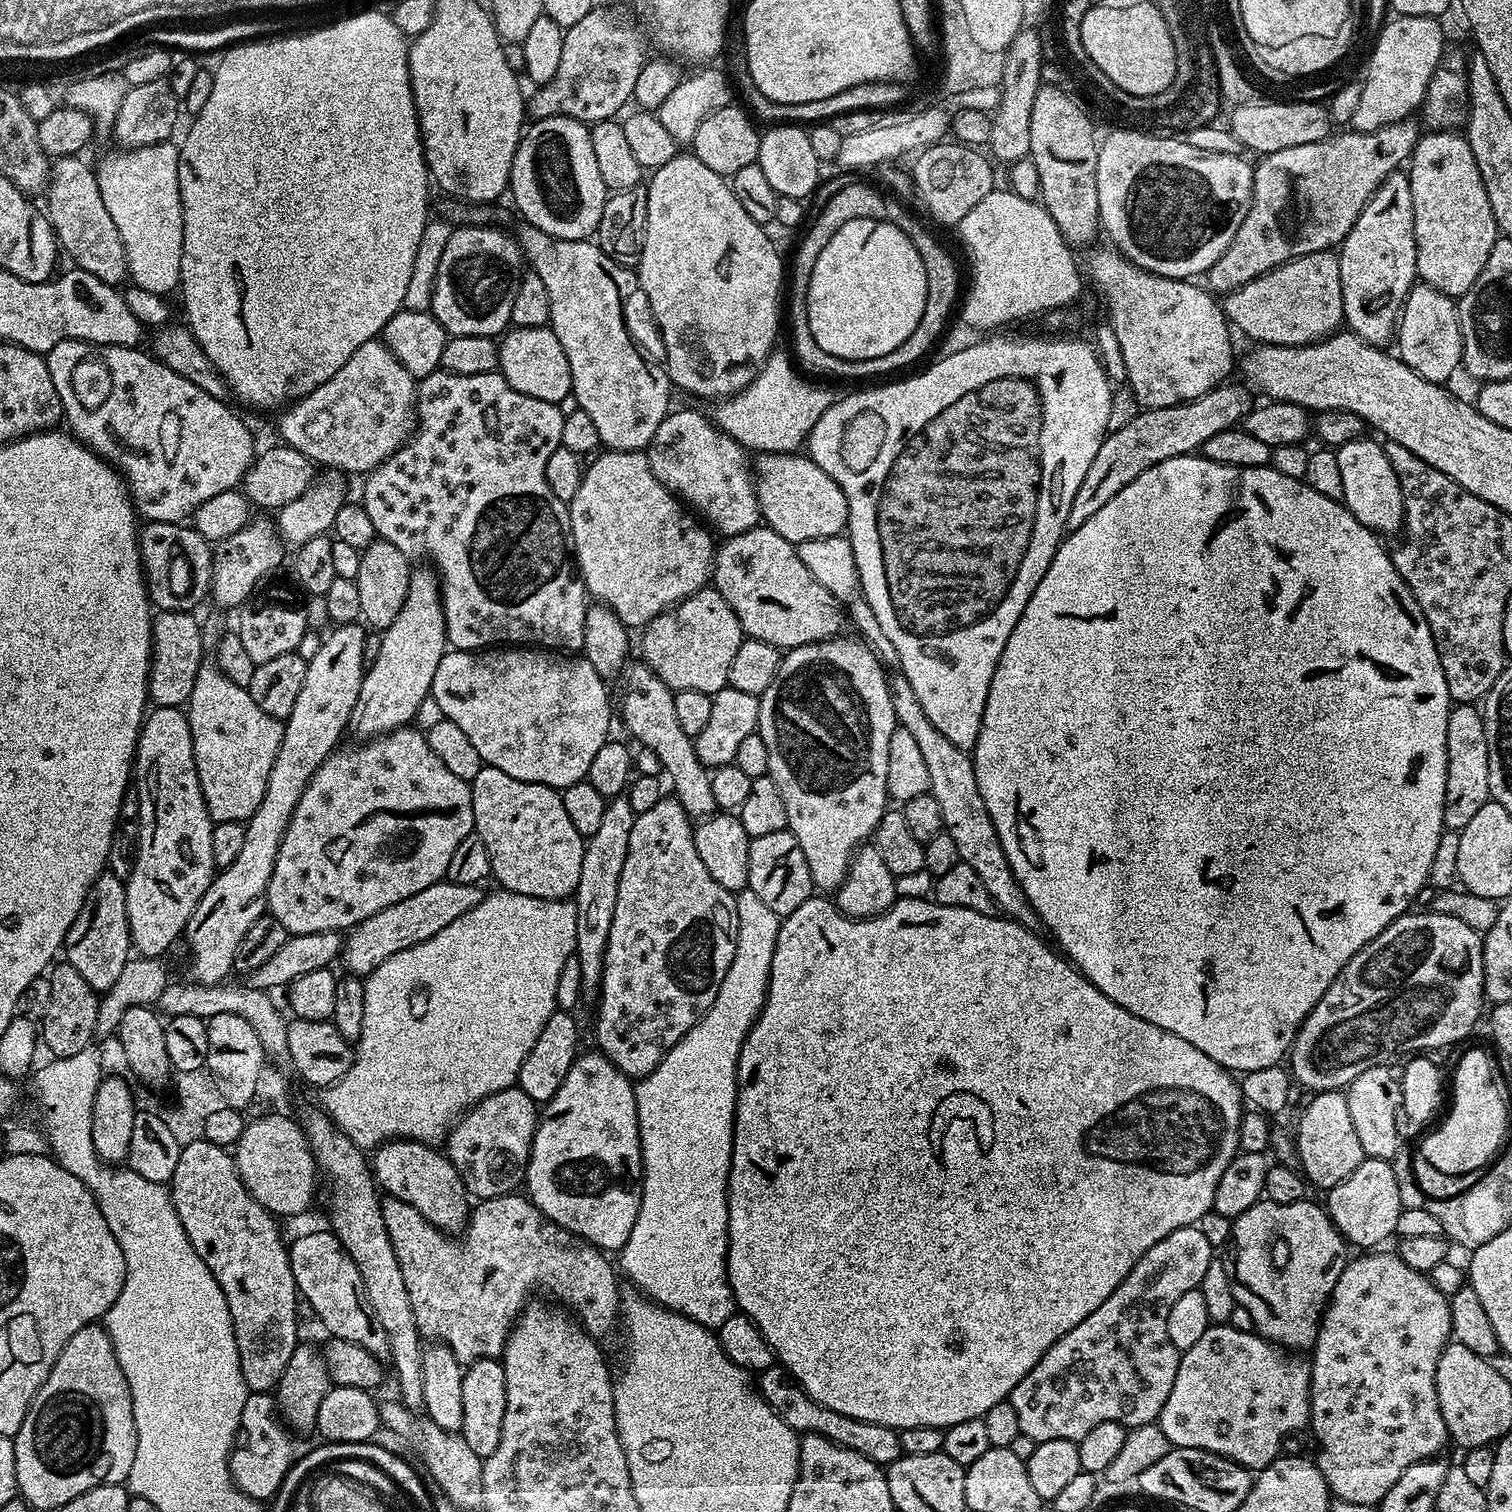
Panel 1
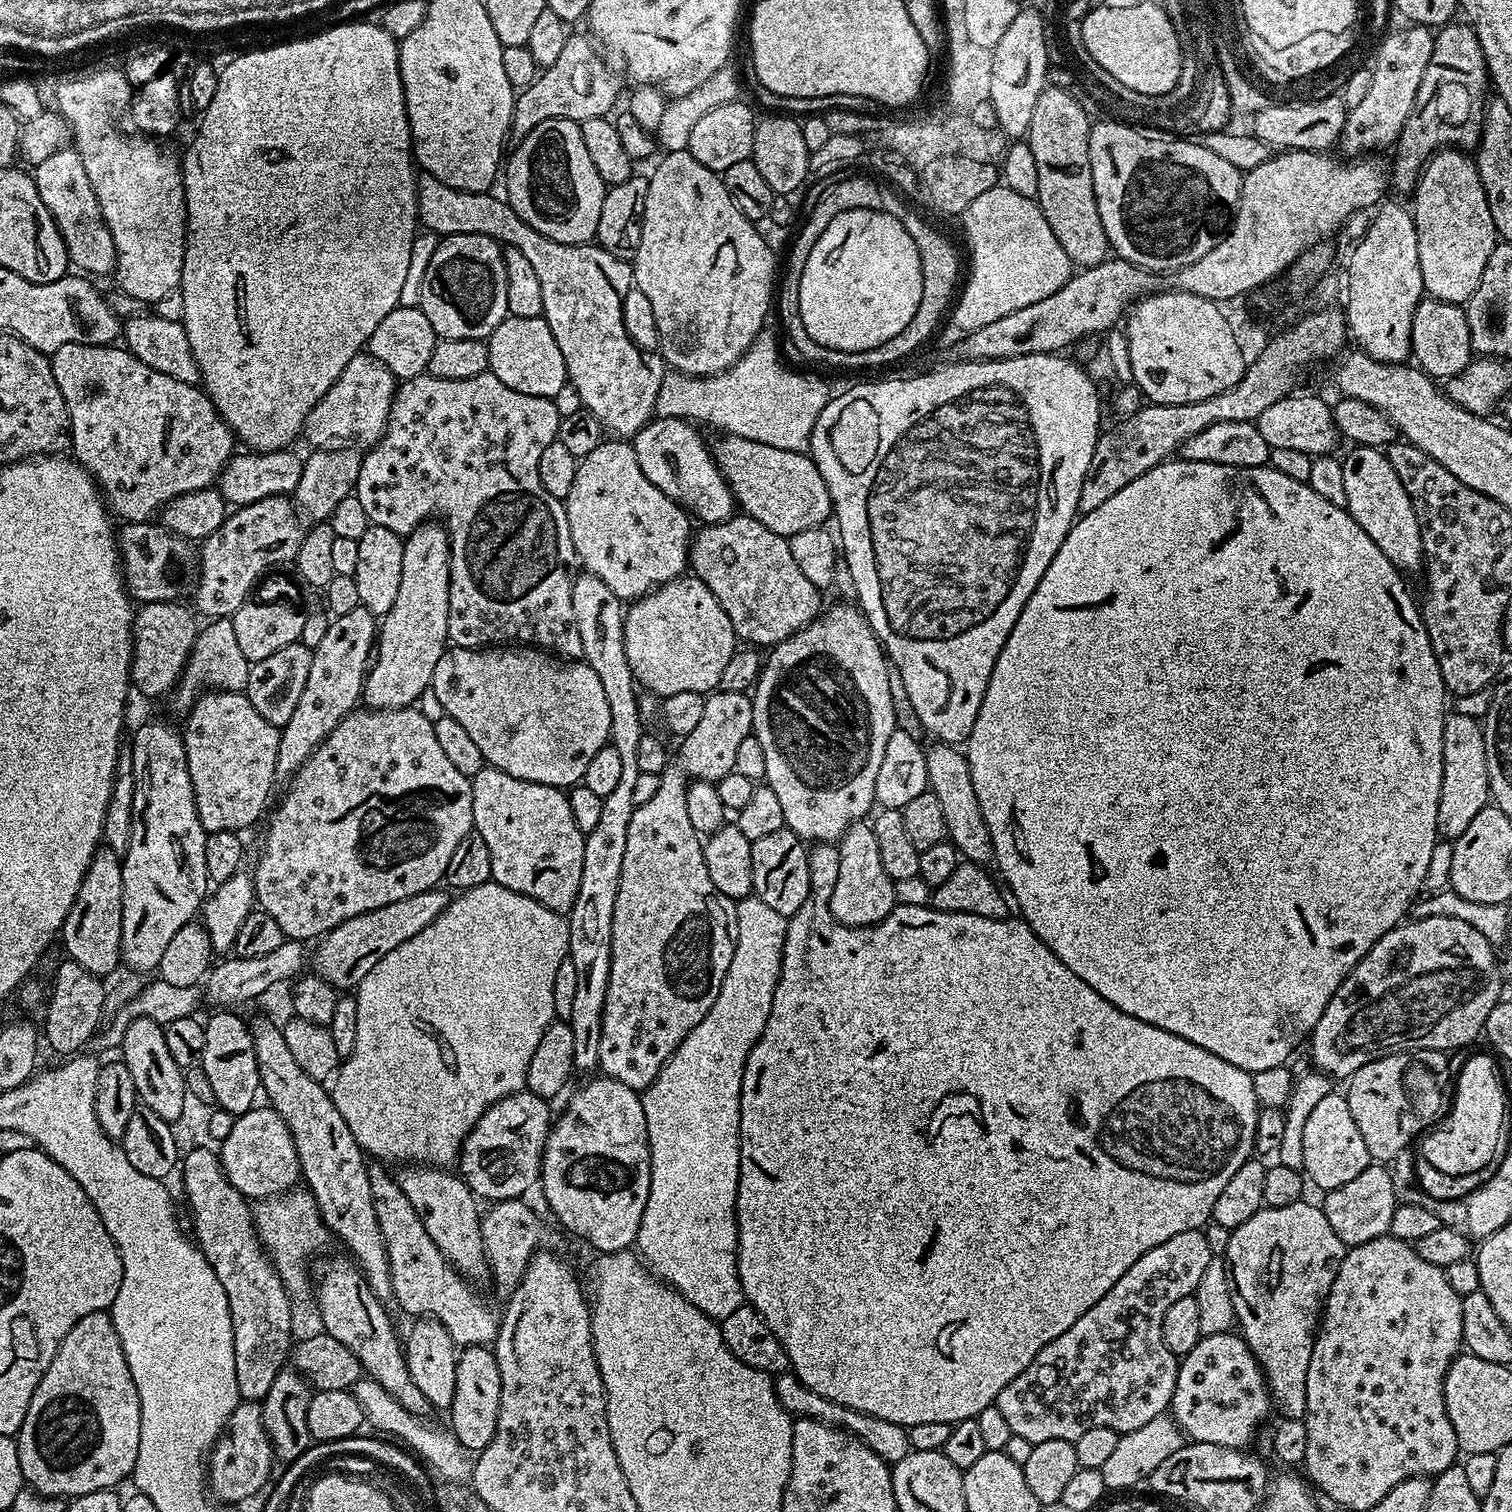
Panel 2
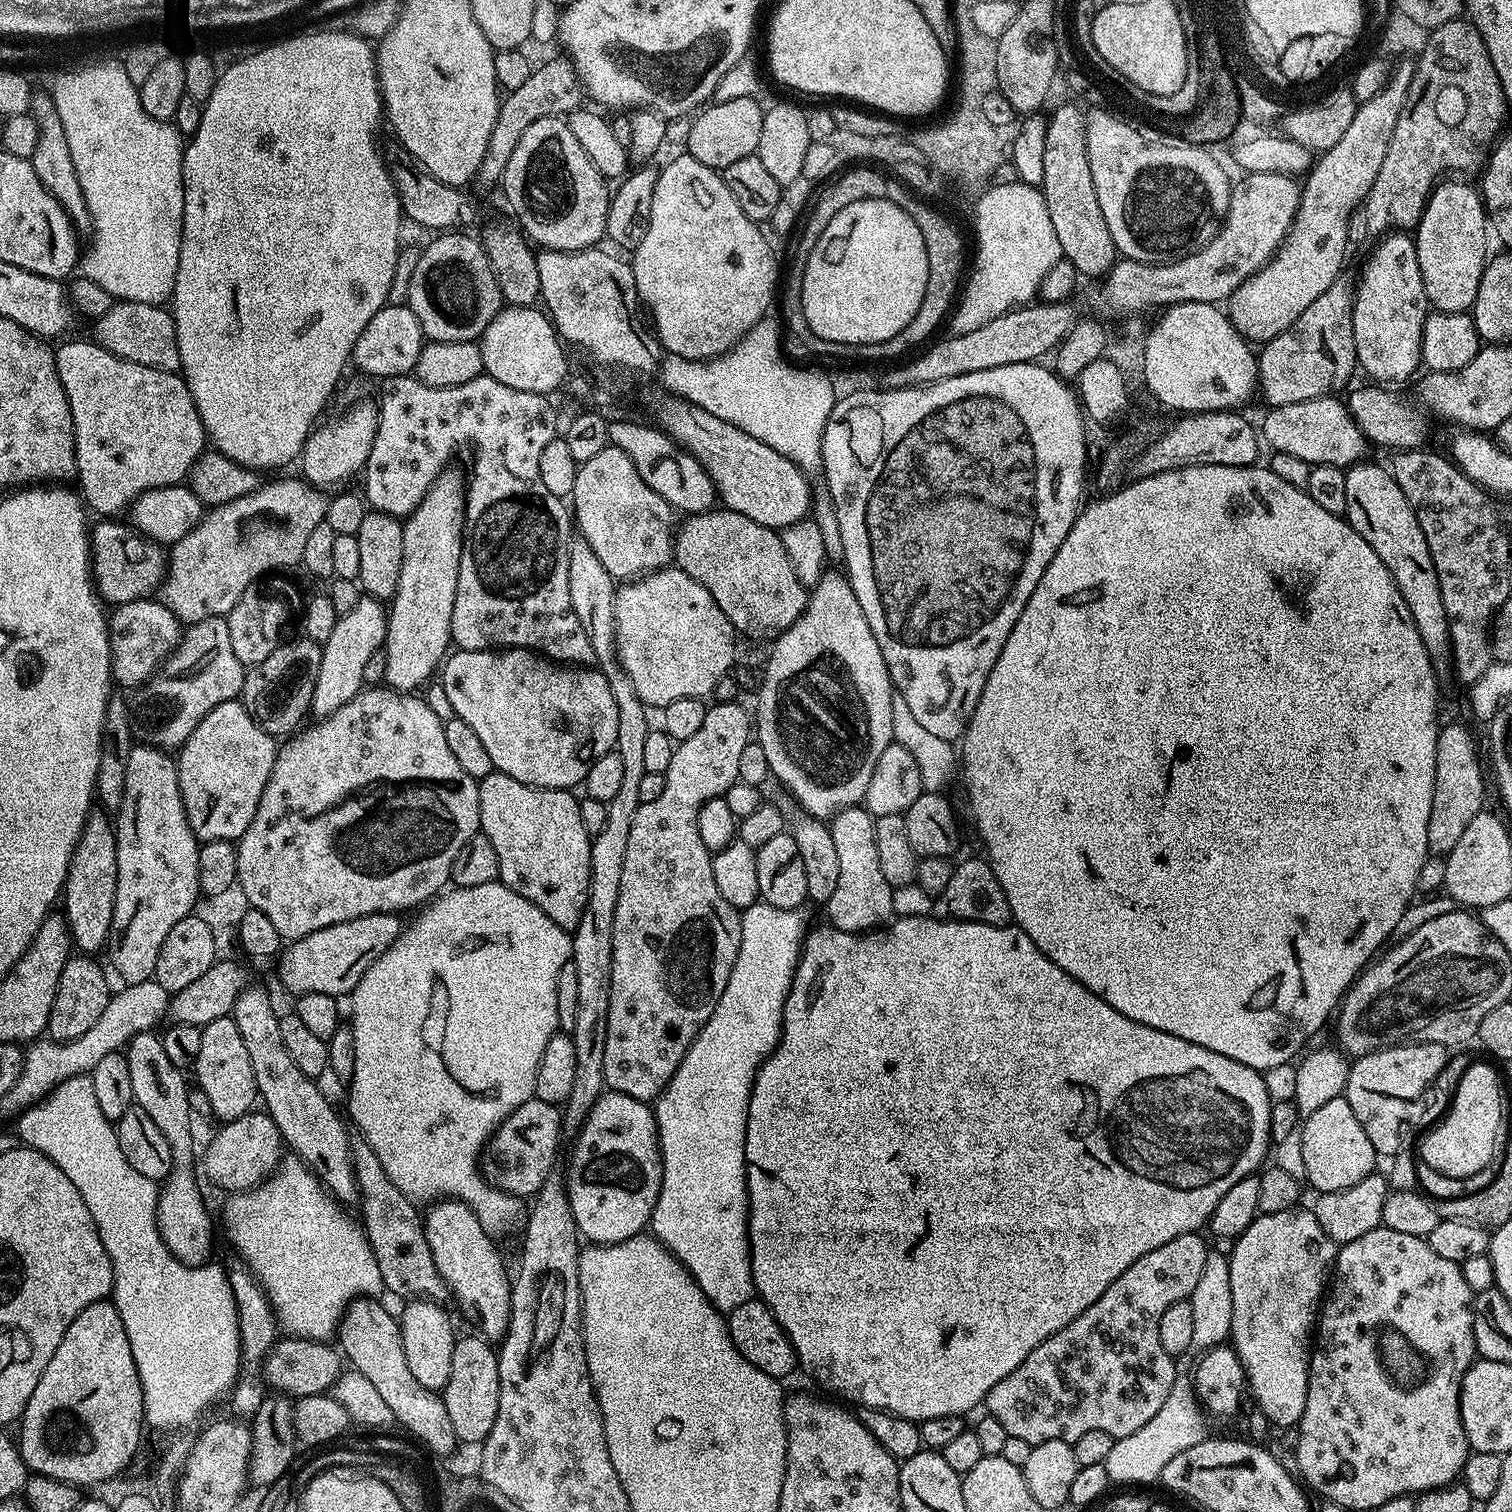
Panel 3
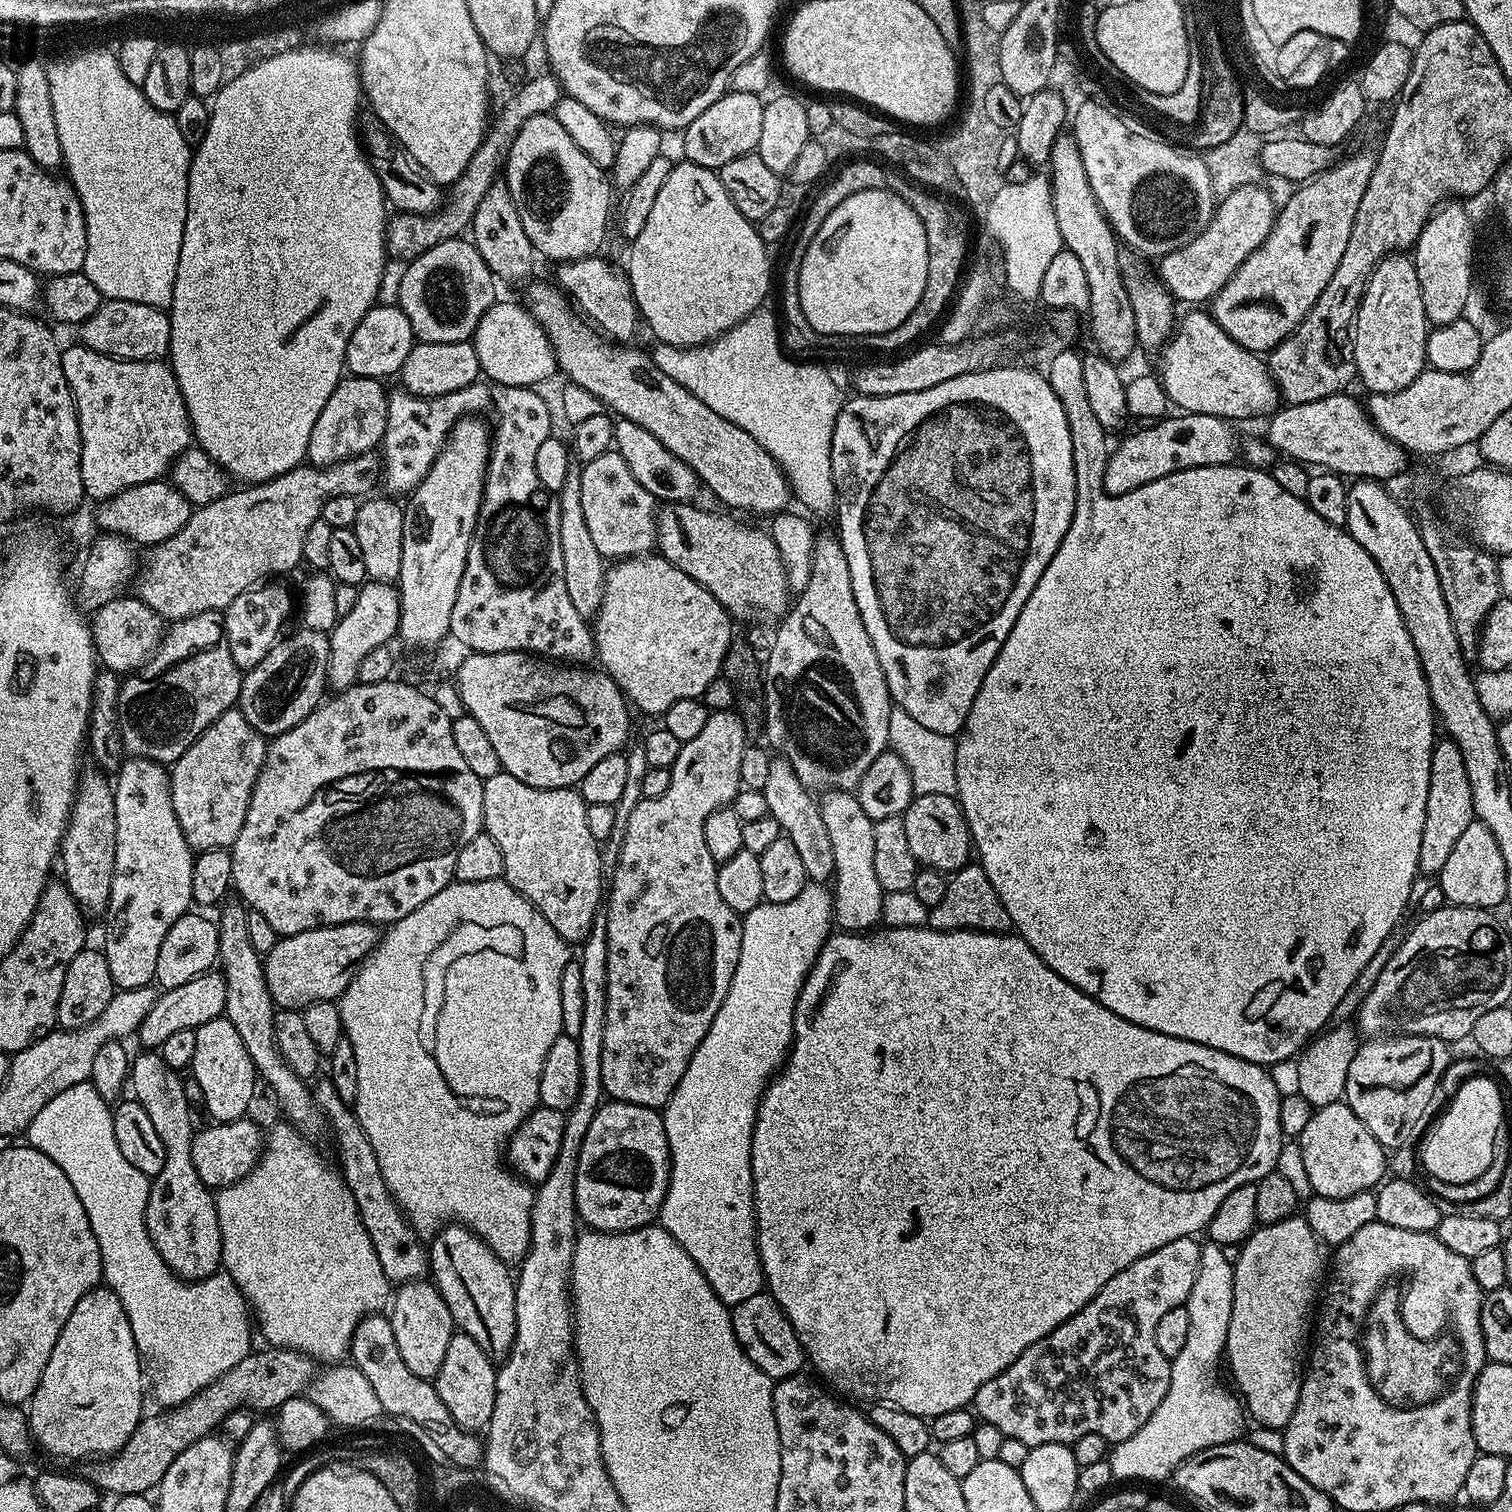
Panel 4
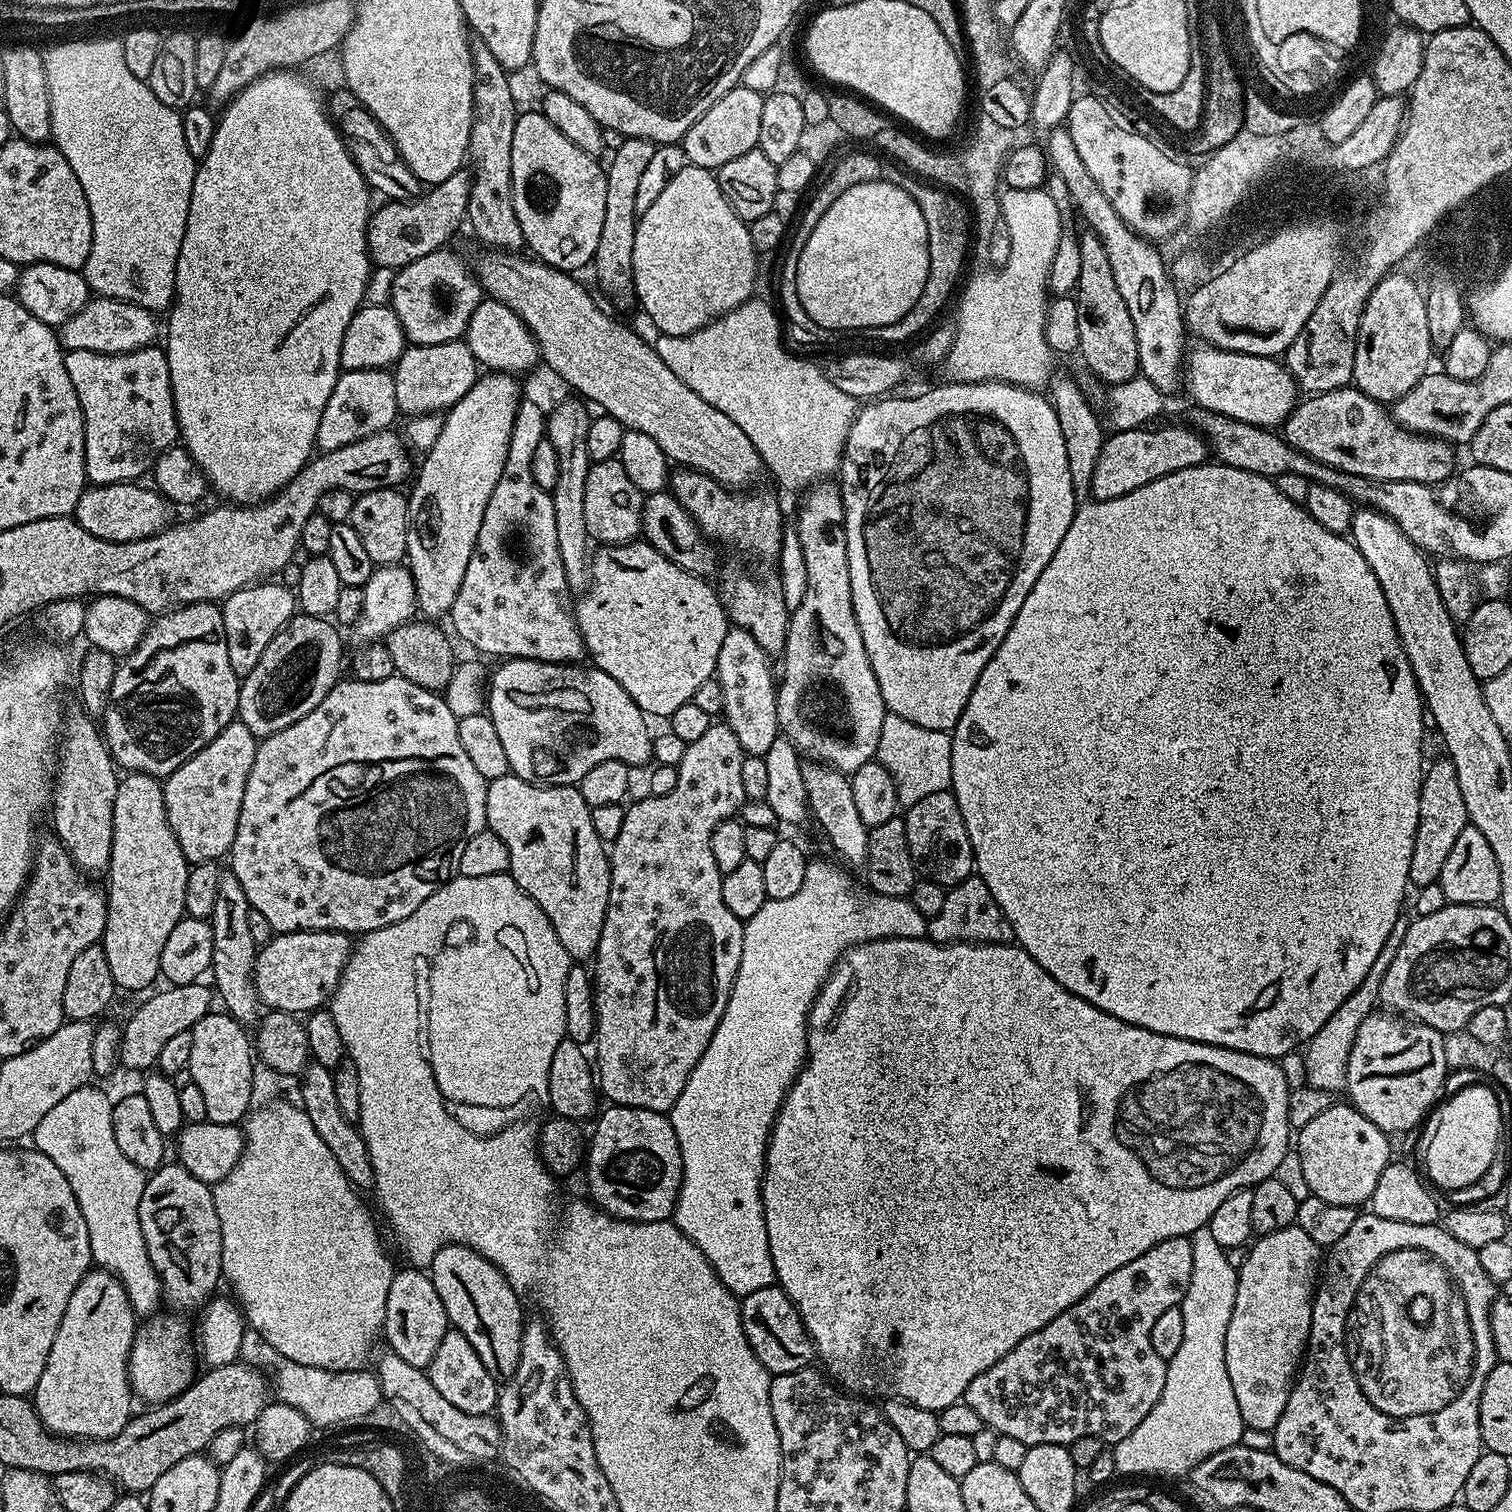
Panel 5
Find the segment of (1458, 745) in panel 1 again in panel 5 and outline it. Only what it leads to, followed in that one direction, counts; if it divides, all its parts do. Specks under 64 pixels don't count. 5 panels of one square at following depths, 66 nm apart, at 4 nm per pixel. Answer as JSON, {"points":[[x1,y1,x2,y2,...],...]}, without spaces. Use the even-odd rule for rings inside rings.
{"points":[[1441,758,1427,765,1424,781,1420,787,1420,801,1418,802,1420,817,1418,830,1414,838,1414,854,1410,854,1409,885,1417,889,1425,888,1439,881,1442,866,1446,866,1446,857,1462,830,1469,827,1466,814,1466,802,1462,802,1462,790,1458,787,1458,774,1454,770,1452,761]]}

